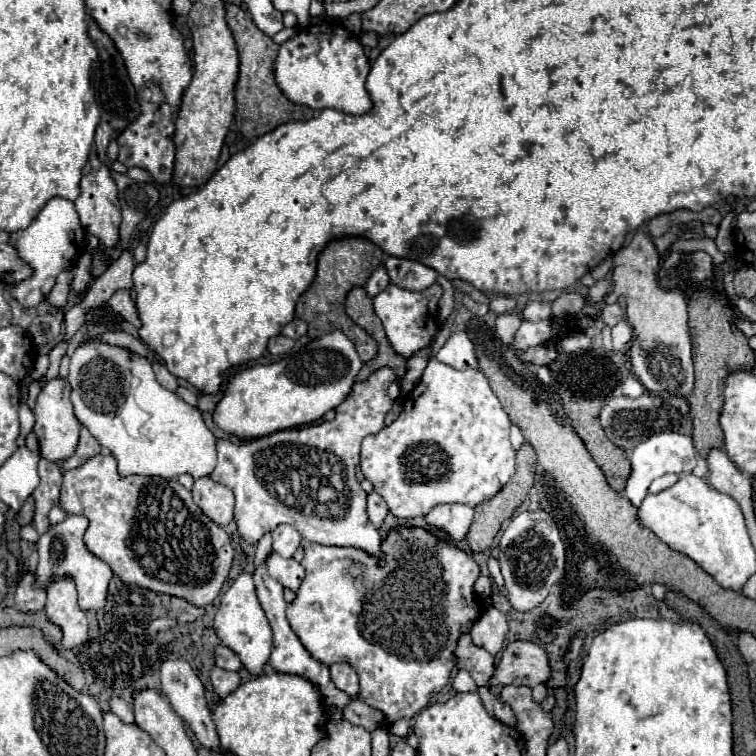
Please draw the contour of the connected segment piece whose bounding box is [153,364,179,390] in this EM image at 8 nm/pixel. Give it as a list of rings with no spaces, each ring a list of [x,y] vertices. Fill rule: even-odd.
[[[153,364],[153,370],[155,370],[155,376],[157,376],[157,382],[169,390],[177,390],[179,382],[177,378],[163,366],[163,364]]]

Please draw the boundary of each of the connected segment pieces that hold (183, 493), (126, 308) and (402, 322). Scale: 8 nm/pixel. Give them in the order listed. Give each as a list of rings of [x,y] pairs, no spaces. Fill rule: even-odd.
[[[97,454],[83,466],[63,472],[59,506],[67,514],[83,514],[89,520],[87,532],[83,536],[87,550],[109,564],[113,574],[119,576],[123,582],[137,584],[161,594],[179,596],[195,606],[211,604],[223,588],[233,560],[229,536],[219,524],[215,524],[201,512],[201,508],[193,502],[191,492],[177,480],[143,478],[135,474],[123,478],[117,472],[117,462],[113,456]]]
[[[119,290],[119,292],[115,292],[107,304],[109,304],[117,314],[121,314],[129,324],[133,324],[135,328],[141,326],[139,316],[137,316],[137,310],[135,310],[135,302],[131,300],[129,290]]]
[[[389,284],[381,294],[377,294],[373,298],[375,314],[381,318],[389,342],[393,344],[393,348],[401,356],[409,358],[415,350],[425,348],[429,344],[429,340],[437,334],[439,326],[437,326],[437,320],[433,324],[433,314],[437,314],[439,298],[441,298],[441,286],[439,284],[433,284],[423,292],[409,292],[405,288]]]

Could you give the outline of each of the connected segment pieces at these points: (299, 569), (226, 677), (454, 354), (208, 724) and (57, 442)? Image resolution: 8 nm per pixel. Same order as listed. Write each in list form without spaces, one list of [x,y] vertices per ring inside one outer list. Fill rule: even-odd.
[[[271,552],[267,556],[267,560],[265,560],[265,566],[267,566],[267,572],[269,572],[271,578],[281,582],[285,588],[291,588],[293,592],[303,582],[305,570],[303,570],[303,566],[295,558],[281,558],[279,554]]]
[[[217,666],[211,668],[209,676],[211,676],[211,684],[215,688],[215,694],[219,698],[225,698],[233,690],[237,690],[237,686],[241,684],[239,672],[229,672],[229,670],[223,670],[223,668],[217,668]]]
[[[455,332],[445,346],[439,350],[439,354],[435,356],[439,362],[445,362],[453,368],[465,370],[465,368],[479,368],[477,356],[475,356],[475,348],[469,340],[469,336],[465,332]]]
[[[165,658],[159,672],[161,672],[161,692],[169,698],[173,710],[189,724],[189,728],[193,730],[193,734],[205,748],[219,750],[219,738],[217,738],[215,724],[211,720],[211,712],[207,706],[205,688],[201,680],[197,678],[197,674],[191,670],[191,664],[185,658]]]
[[[53,378],[39,392],[39,398],[33,408],[33,414],[35,414],[33,432],[39,438],[39,454],[41,454],[41,458],[45,458],[49,462],[63,462],[63,460],[71,458],[77,450],[81,424],[73,414],[73,406],[69,402],[69,392],[71,392],[71,386],[65,378]]]

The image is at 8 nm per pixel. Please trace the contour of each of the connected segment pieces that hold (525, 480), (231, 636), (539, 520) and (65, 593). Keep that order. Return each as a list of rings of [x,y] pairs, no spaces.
[[[523,444],[521,450],[517,452],[517,470],[511,478],[511,482],[499,490],[491,500],[479,504],[475,508],[475,518],[473,518],[473,524],[471,524],[471,530],[467,534],[467,540],[469,540],[469,548],[477,554],[477,552],[485,552],[487,548],[491,548],[501,524],[513,516],[513,512],[523,504],[523,500],[527,498],[527,492],[529,488],[533,486],[533,476],[535,476],[535,450],[529,446],[529,444]]]
[[[243,572],[235,582],[233,586],[223,594],[221,598],[221,606],[215,614],[215,620],[213,620],[213,626],[215,626],[215,634],[219,636],[221,644],[225,644],[227,648],[231,648],[239,660],[243,662],[243,668],[253,674],[253,676],[261,676],[263,674],[263,668],[269,660],[269,654],[271,654],[271,626],[269,626],[269,620],[257,600],[257,594],[255,594],[255,584],[253,584],[253,576]]]
[[[543,510],[517,514],[499,540],[499,564],[511,606],[519,612],[539,606],[547,598],[549,588],[563,578],[565,570],[565,546],[553,518]]]
[[[55,580],[47,588],[45,604],[47,620],[61,628],[63,648],[71,650],[87,640],[87,616],[77,606],[77,590],[73,580]]]

